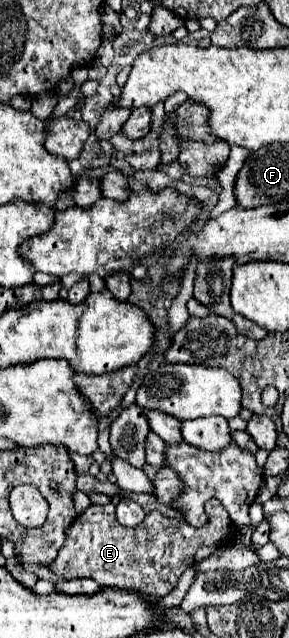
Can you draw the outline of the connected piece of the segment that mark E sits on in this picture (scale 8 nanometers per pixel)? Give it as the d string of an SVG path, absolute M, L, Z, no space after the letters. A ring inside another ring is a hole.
M217 499L209 500L206 505L209 521L203 527L191 527L185 519L171 519L159 511L147 513L141 525L123 527L115 519L115 505L91 505L85 513L73 521L67 529L67 539L51 565L51 571L65 579L89 577L101 587L121 587L143 591L151 597L165 597L177 585L179 575L193 565L193 557L203 545L223 543L235 533L233 523L225 507Z

